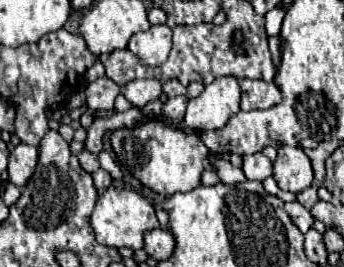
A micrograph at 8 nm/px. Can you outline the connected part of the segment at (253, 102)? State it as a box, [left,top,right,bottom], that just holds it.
[241,80,281,110]

